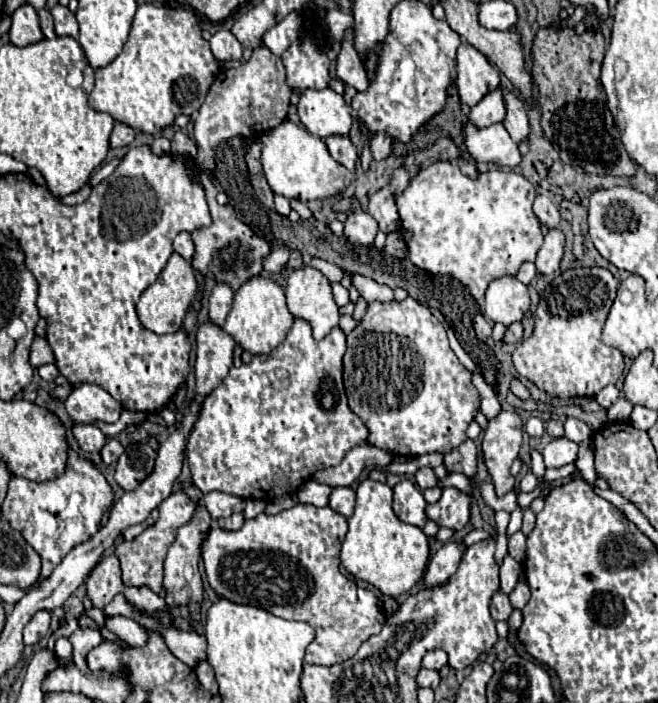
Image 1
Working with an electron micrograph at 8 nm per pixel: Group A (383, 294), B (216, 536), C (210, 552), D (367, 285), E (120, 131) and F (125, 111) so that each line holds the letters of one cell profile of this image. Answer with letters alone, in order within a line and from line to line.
A D
B C
E
F

